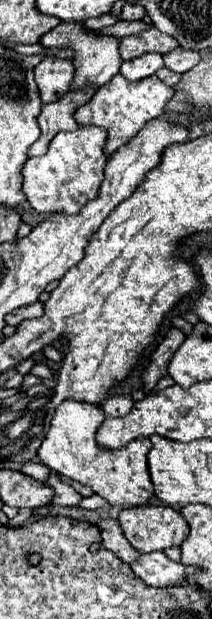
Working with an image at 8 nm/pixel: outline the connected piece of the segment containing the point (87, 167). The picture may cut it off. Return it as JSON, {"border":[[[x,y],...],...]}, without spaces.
{"border":[[[81,126],[75,132],[59,132],[45,156],[31,158],[25,162],[23,174],[23,194],[37,212],[67,212],[77,214],[81,206],[97,198],[99,186],[103,182],[103,170],[107,164],[105,156],[107,130],[97,126]]]}

